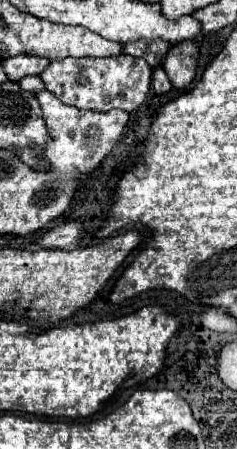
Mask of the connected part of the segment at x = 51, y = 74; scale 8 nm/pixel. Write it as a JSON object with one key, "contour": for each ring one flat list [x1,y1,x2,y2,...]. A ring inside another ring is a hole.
{"contour":[[130,55,118,57,104,57,104,59,74,59,66,57,64,61,52,61,46,71,42,71,40,79,44,81,46,89,52,91,62,103,76,105,78,109,122,109,134,111,142,105,148,93,148,81,152,79,152,67,140,59]]}

